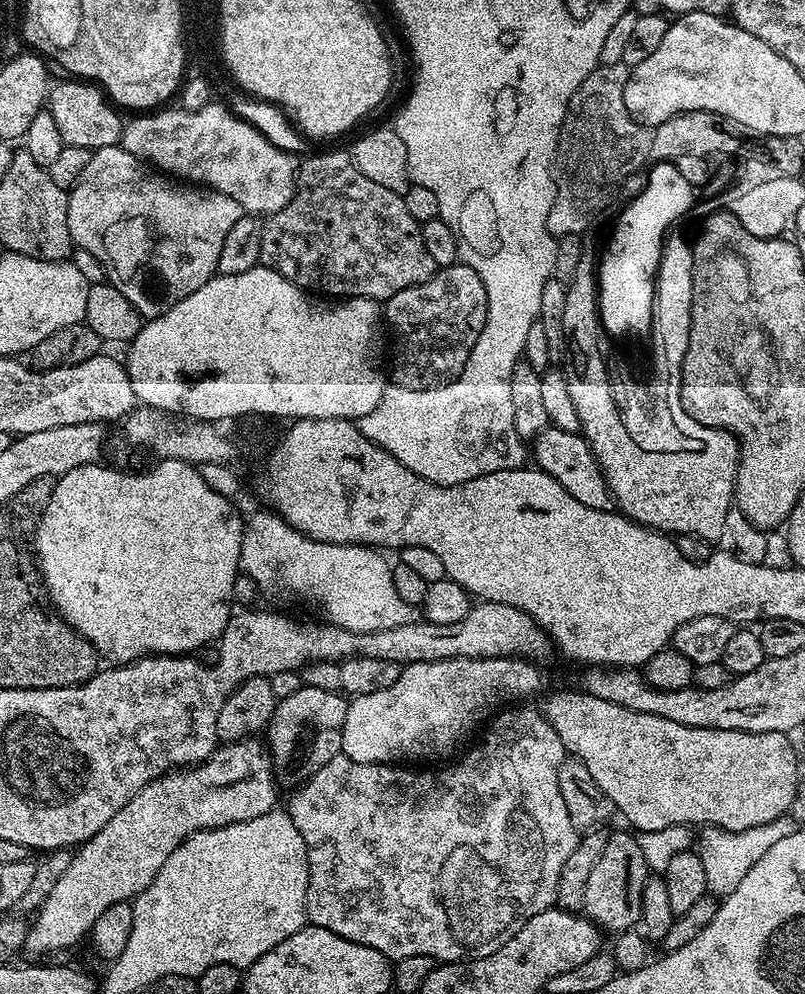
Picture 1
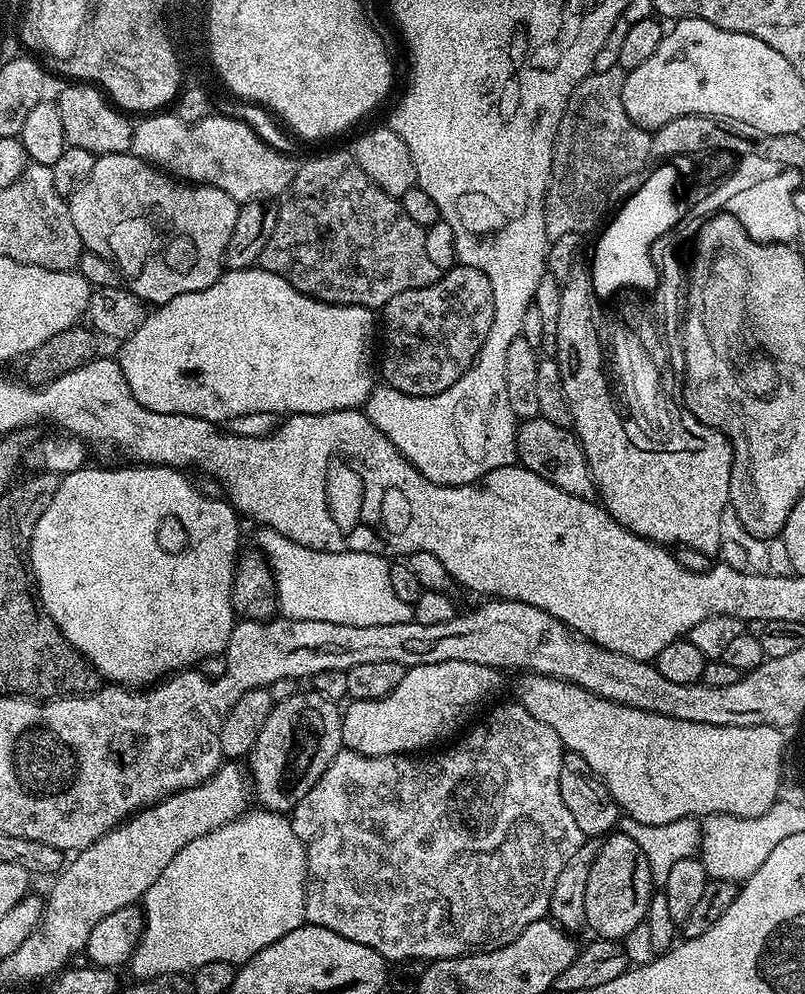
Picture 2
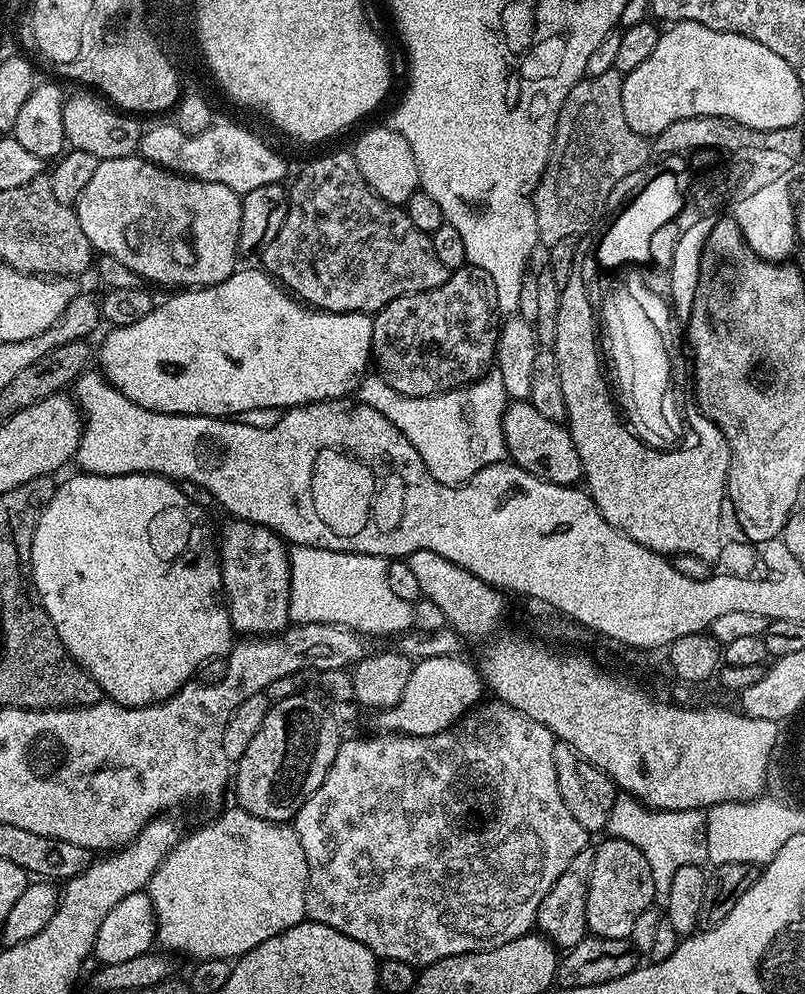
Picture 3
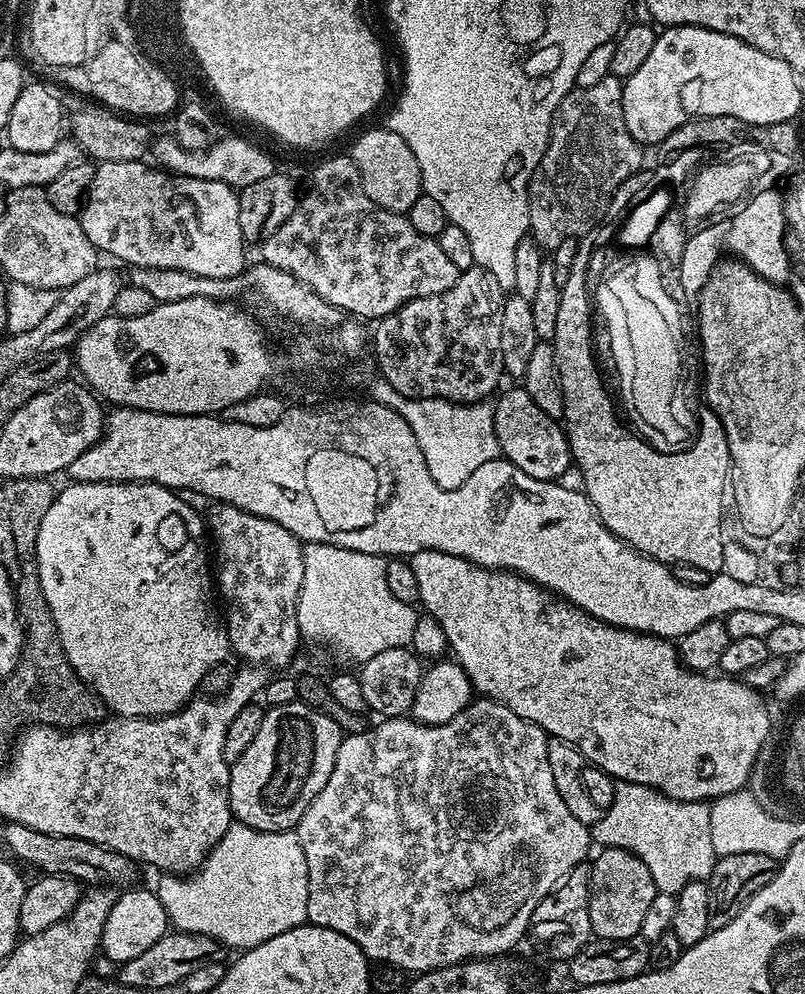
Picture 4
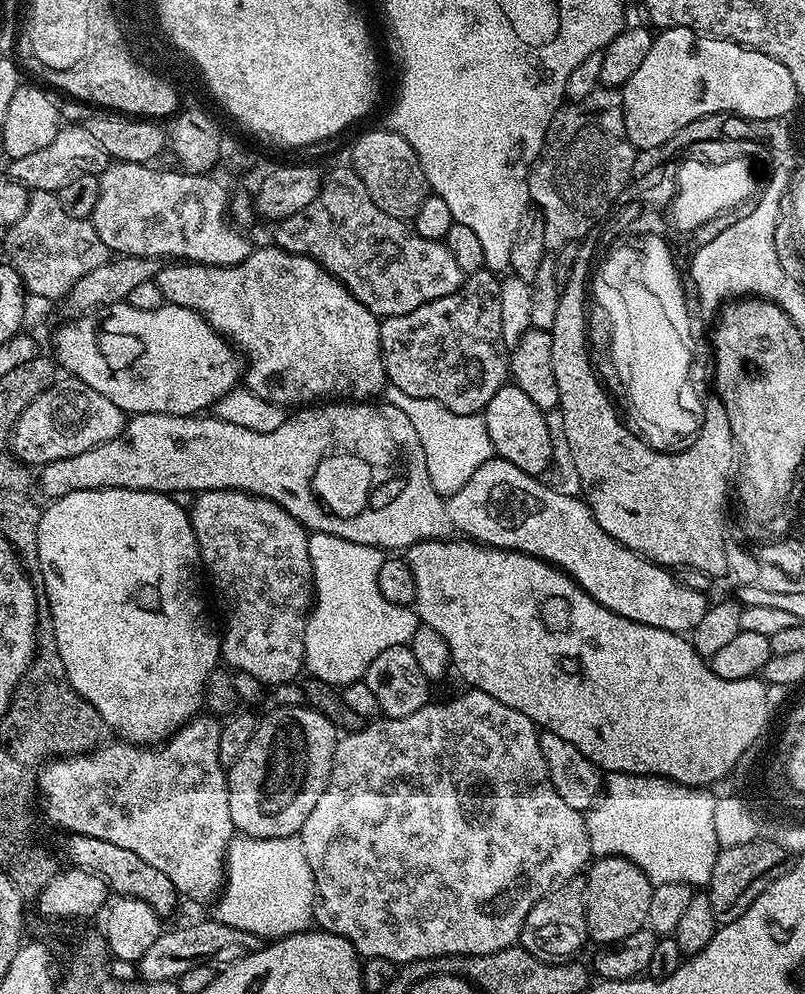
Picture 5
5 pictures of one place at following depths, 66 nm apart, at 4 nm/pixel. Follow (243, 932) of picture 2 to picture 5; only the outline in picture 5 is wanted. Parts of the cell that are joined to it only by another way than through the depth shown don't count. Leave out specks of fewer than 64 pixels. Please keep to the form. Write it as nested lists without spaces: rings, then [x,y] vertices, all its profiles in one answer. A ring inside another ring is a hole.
[[[237,835],[228,845],[224,886],[214,907],[215,919],[221,923],[261,938],[309,931],[314,924],[316,887],[300,839],[296,836],[250,838]]]

